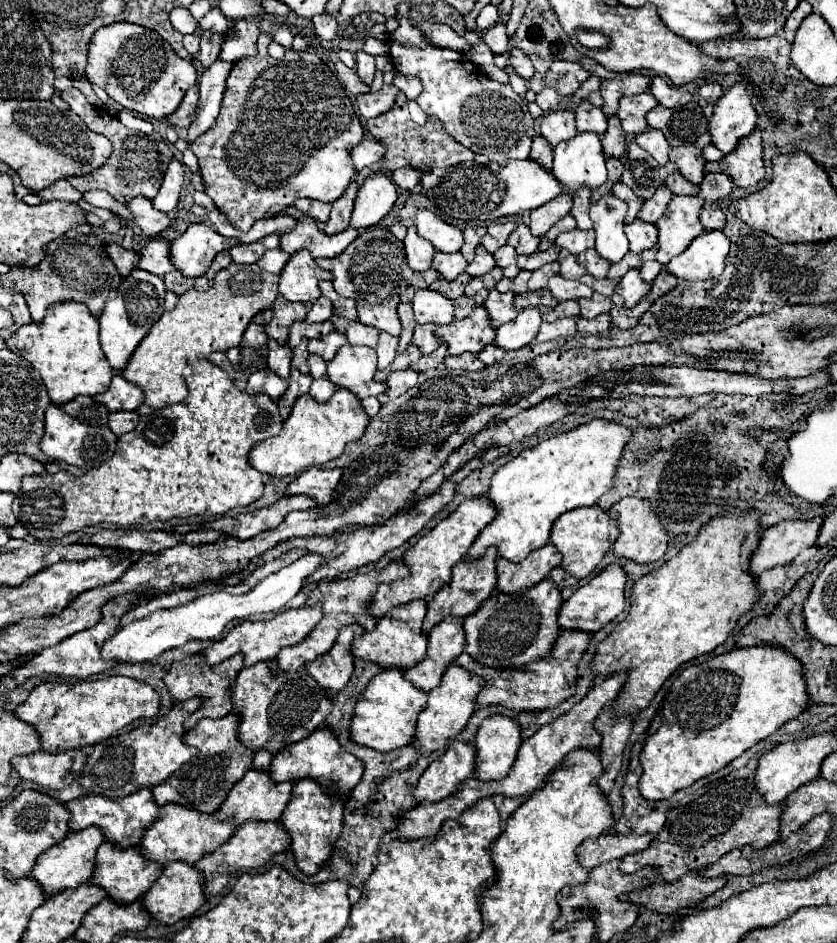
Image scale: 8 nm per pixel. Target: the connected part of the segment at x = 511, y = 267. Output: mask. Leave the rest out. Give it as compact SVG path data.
M504 245L500 247L496 253L494 253L494 259L496 259L496 267L500 267L504 271L504 277L508 279L514 279L518 275L518 265L516 265L516 251L510 247L510 245Z

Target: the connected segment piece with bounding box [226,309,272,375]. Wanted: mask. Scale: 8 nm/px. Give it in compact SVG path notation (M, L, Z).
M266 309L258 313L252 323L248 325L244 339L238 347L230 349L226 353L228 361L236 371L242 371L244 375L252 375L256 371L266 369L266 355L268 355L268 337L264 333L264 325L272 319L272 309Z

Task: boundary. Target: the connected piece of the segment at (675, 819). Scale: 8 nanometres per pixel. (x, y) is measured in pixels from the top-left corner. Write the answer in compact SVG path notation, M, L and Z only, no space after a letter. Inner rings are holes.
M750 779L718 783L716 787L708 789L704 795L694 799L692 803L682 805L678 809L670 809L662 831L652 839L648 849L624 857L618 869L630 875L640 867L648 865L648 867L656 867L666 883L674 883L684 873L704 869L706 865L718 861L724 853L736 847L750 845L754 849L764 849L772 845L778 837L782 807L784 803L768 807L760 797L760 793L754 789L754 783ZM756 817L758 823L752 823Z

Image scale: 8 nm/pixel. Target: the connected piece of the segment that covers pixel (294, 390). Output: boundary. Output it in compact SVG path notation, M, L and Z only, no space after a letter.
M292 369L292 375L290 375L290 387L286 389L286 393L282 395L282 399L278 401L278 407L280 407L280 417L282 421L288 419L290 411L292 411L292 405L298 397L306 395L308 389L310 389L310 383L312 383L312 377L310 375L302 375L300 371Z

